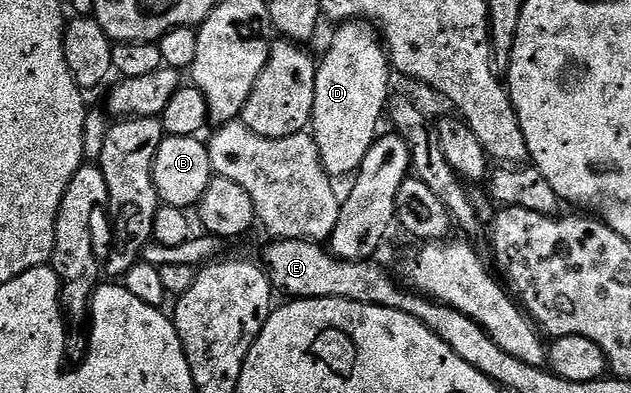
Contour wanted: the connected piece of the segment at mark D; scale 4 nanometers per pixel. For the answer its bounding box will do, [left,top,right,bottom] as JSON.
[311,19,391,177]

